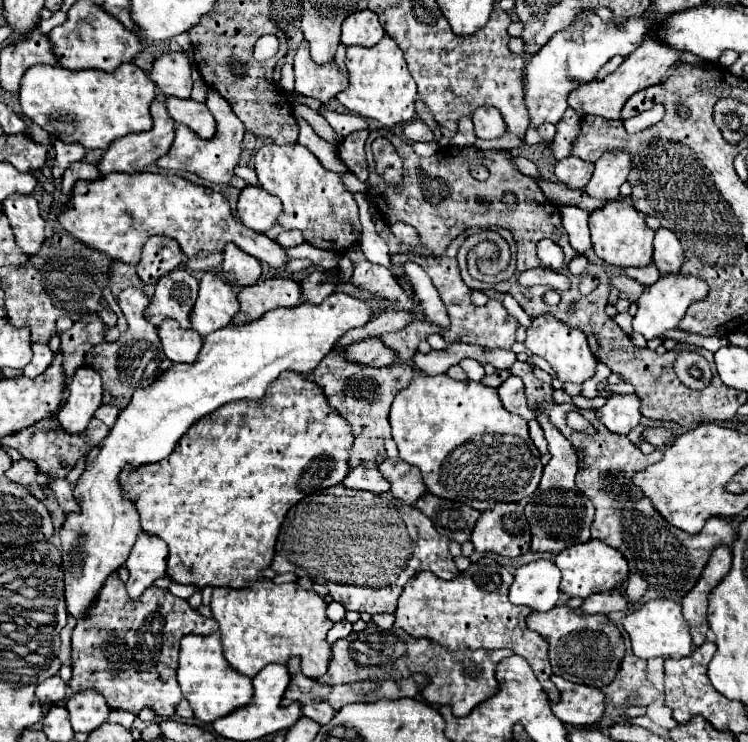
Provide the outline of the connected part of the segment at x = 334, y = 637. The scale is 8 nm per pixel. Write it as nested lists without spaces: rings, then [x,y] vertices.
[[[342,619],[342,621],[334,623],[334,627],[328,631],[328,643],[330,643],[330,645],[334,645],[338,639],[346,637],[348,633],[352,633],[352,623],[350,623],[350,621],[346,621],[346,619]]]

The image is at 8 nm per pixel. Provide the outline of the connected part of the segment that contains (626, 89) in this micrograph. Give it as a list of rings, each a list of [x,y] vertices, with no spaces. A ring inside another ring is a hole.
[[[648,33],[648,37],[644,37],[640,49],[636,49],[634,53],[630,53],[622,65],[610,73],[606,79],[602,81],[590,81],[586,85],[580,85],[578,89],[574,89],[568,97],[568,105],[578,113],[578,115],[600,115],[606,119],[618,119],[622,105],[636,93],[642,91],[650,85],[662,83],[666,79],[666,71],[680,61],[682,53],[678,49],[668,49],[666,45],[660,45],[660,41],[656,41],[656,37],[652,37],[652,33]]]

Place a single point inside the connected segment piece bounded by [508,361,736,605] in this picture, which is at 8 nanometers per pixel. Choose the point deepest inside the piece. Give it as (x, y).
(665, 563)

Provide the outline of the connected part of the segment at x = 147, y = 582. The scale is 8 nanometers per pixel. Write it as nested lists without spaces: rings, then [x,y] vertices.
[[[140,533],[130,557],[126,561],[126,567],[130,569],[130,579],[126,583],[128,595],[132,599],[138,599],[144,589],[154,585],[156,579],[166,577],[164,569],[168,563],[168,547],[160,537],[152,537],[150,533]]]

